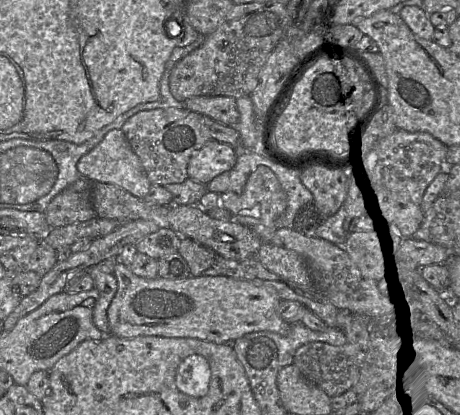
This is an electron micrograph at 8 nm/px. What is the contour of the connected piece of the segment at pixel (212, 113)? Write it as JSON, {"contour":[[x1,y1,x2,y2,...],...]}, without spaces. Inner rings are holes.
{"contour":[[228,96,190,97,183,102,183,107,226,126,235,125,239,119,236,99]]}

